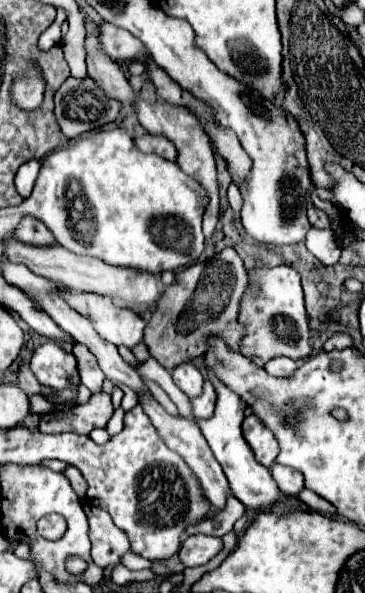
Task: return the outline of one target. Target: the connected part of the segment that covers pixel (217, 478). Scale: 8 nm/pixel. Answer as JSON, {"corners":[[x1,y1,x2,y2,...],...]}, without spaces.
{"corners":[[144,393,142,399,140,399,140,403,142,403,142,407,144,407,144,413,150,417,152,425,156,427,158,435,164,439,164,443,166,443,172,451,176,451,176,453,180,453,180,455,184,457,184,461,186,461,186,463,192,467,192,471,196,473,196,477,198,477,198,481,200,481,200,485,202,485,202,489,204,489,204,495,206,495,208,501,220,511,220,509,226,505,226,491,228,491,230,487,228,487,226,475,224,475,224,471,222,471,222,465,220,465,220,463,216,461,216,457,212,455,212,451,210,451,210,447,208,447,204,435,200,433,200,427,198,427,196,423,184,419,184,417,172,417,172,415,168,415,168,413,164,411,164,407,162,407,150,393]]}

